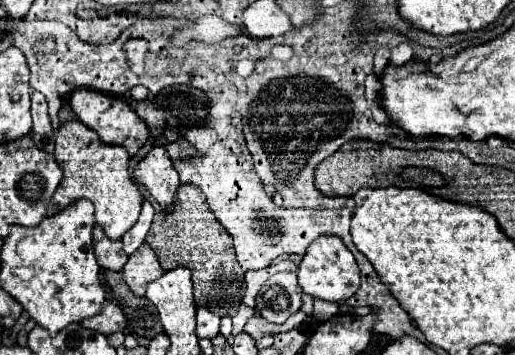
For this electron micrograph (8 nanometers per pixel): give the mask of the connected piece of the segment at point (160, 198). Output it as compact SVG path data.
M164 149L150 151L134 169L134 179L148 189L148 193L158 201L160 207L172 207L180 179Z

